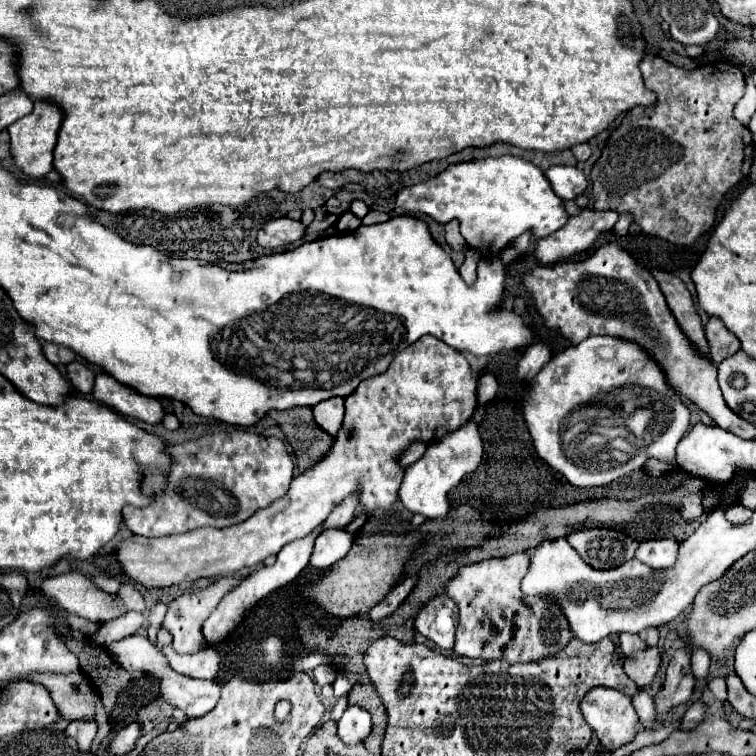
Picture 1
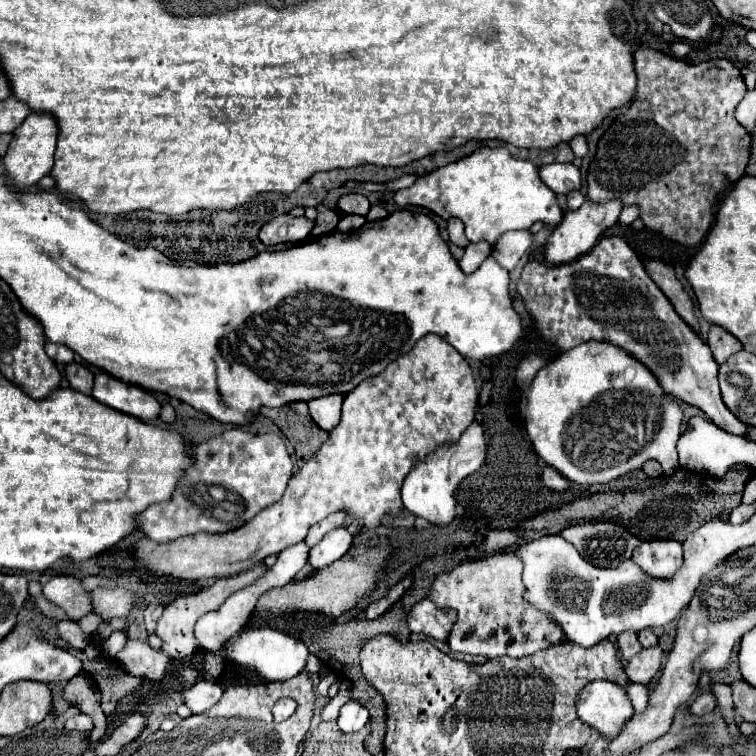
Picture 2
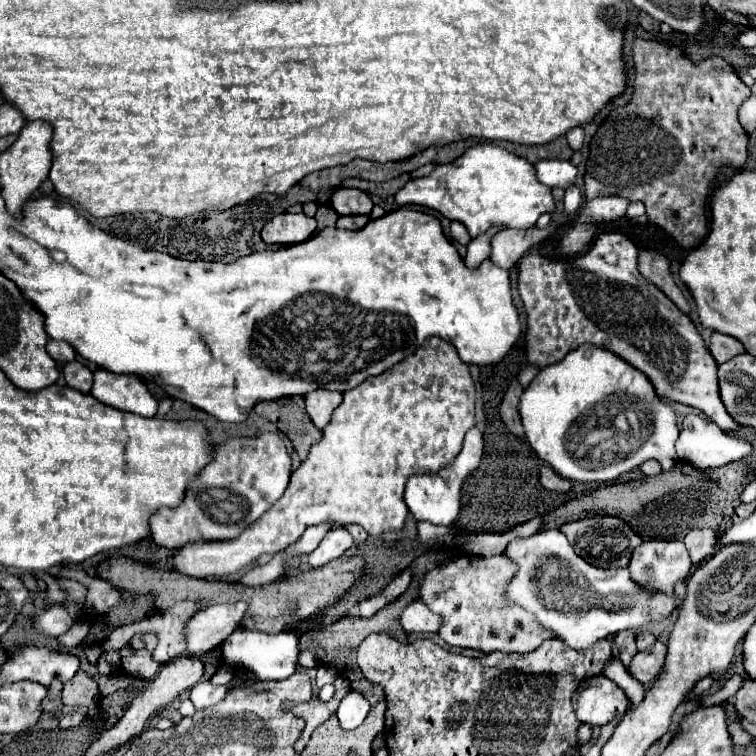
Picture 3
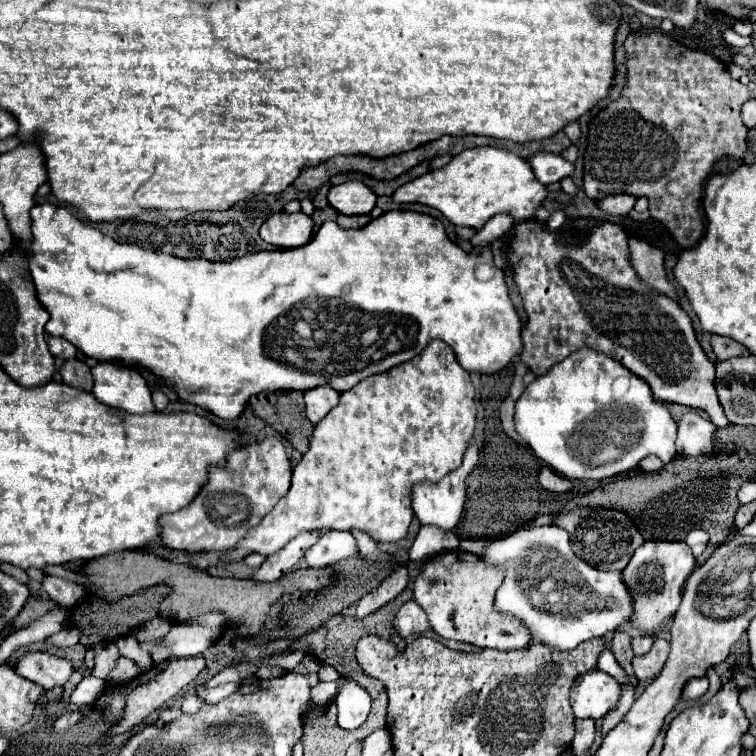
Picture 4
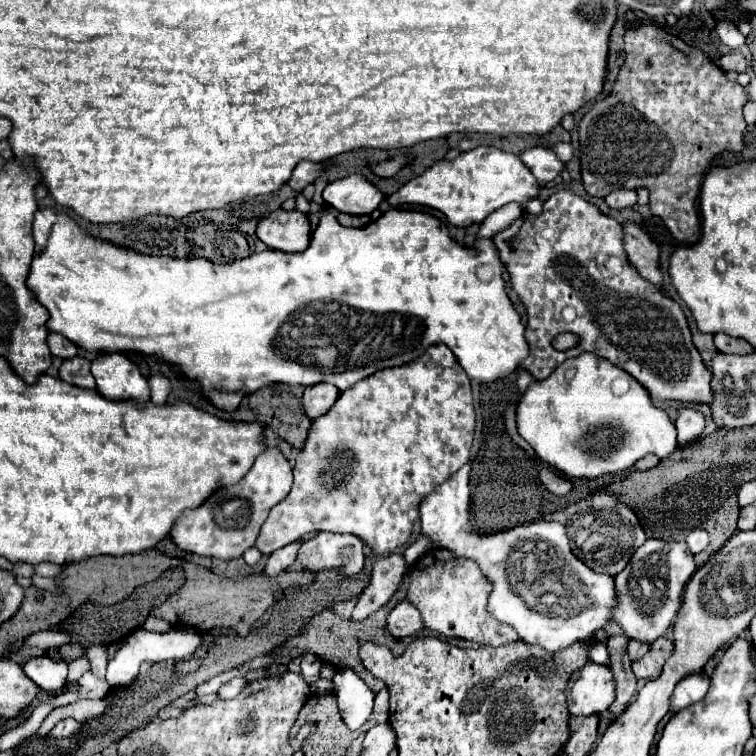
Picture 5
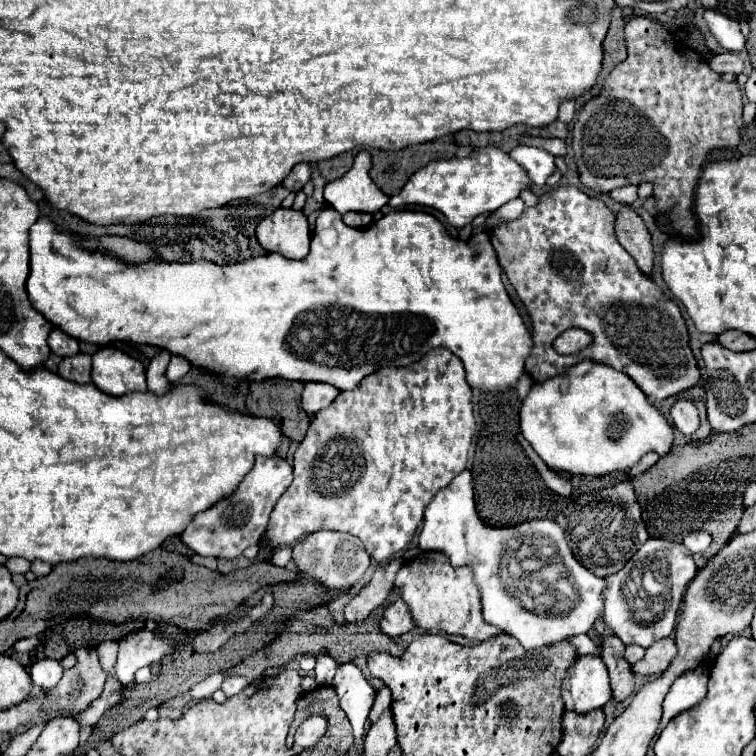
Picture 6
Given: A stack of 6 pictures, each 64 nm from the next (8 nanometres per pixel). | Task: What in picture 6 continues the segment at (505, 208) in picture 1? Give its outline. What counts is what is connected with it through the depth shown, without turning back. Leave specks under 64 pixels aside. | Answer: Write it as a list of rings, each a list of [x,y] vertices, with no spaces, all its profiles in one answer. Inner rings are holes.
[[[488,146],[474,150],[468,158],[452,158],[452,160],[432,160],[428,166],[420,168],[410,176],[406,186],[400,190],[400,194],[390,198],[392,208],[400,208],[404,204],[420,204],[440,210],[452,226],[466,226],[470,224],[478,214],[494,212],[502,204],[506,204],[512,198],[518,198],[522,188],[530,188],[530,180],[526,172],[502,150]]]

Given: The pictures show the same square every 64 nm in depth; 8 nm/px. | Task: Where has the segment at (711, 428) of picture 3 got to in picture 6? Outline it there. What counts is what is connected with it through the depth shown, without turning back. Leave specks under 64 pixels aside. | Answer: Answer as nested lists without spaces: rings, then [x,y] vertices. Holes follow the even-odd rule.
[[[680,396],[676,400],[676,404],[670,410],[670,416],[672,416],[672,422],[676,424],[676,428],[682,434],[692,434],[700,426],[698,410],[696,410],[696,406],[686,396]]]

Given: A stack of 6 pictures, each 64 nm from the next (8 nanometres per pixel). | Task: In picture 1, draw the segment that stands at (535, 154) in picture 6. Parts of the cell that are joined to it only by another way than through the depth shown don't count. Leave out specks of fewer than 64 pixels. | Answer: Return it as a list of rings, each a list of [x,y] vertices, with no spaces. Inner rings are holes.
[[[552,166],[544,174],[546,174],[552,190],[564,200],[574,200],[588,186],[586,176],[574,166]]]

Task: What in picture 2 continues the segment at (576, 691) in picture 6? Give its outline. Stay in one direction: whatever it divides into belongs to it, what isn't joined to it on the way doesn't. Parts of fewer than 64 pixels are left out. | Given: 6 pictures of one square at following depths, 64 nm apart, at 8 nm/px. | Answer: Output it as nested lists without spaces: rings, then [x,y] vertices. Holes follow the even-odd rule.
[[[594,680],[580,690],[576,708],[582,722],[596,728],[600,734],[606,734],[608,738],[614,738],[628,716],[632,718],[634,714],[624,688],[612,684],[610,680]]]

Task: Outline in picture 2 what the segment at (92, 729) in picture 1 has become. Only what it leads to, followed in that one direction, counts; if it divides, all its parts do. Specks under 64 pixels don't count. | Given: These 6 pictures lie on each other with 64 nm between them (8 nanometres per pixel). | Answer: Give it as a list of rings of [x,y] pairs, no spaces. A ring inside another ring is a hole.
[[[78,714],[68,718],[64,726],[65,730],[82,730],[82,732],[90,732],[92,730],[92,720],[86,714]]]

